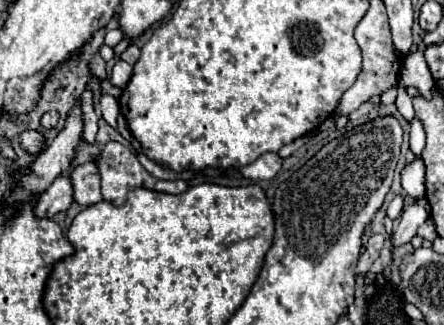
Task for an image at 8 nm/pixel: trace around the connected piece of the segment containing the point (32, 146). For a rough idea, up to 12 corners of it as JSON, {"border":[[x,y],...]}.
{"border":[[27,130],[19,136],[21,146],[37,154],[43,150],[45,138]]}

